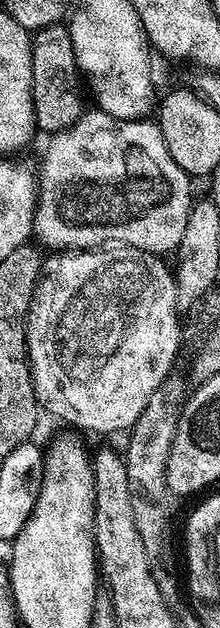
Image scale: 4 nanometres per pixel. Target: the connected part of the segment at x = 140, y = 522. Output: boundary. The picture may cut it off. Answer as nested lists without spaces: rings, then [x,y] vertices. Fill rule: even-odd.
[[[173,382],[150,394],[150,402],[146,402],[146,410],[138,414],[132,423],[128,436],[128,452],[123,453],[126,466],[126,478],[130,486],[130,506],[134,510],[134,526],[138,526],[138,538],[142,538],[142,546],[146,546],[148,560],[152,564],[154,582],[158,582],[158,590],[162,598],[170,606],[176,606],[182,596],[182,584],[167,572],[168,564],[164,555],[168,552],[168,535],[172,532],[172,503],[174,497],[164,474],[170,446],[174,434],[178,430],[182,402],[177,398],[178,388]]]

